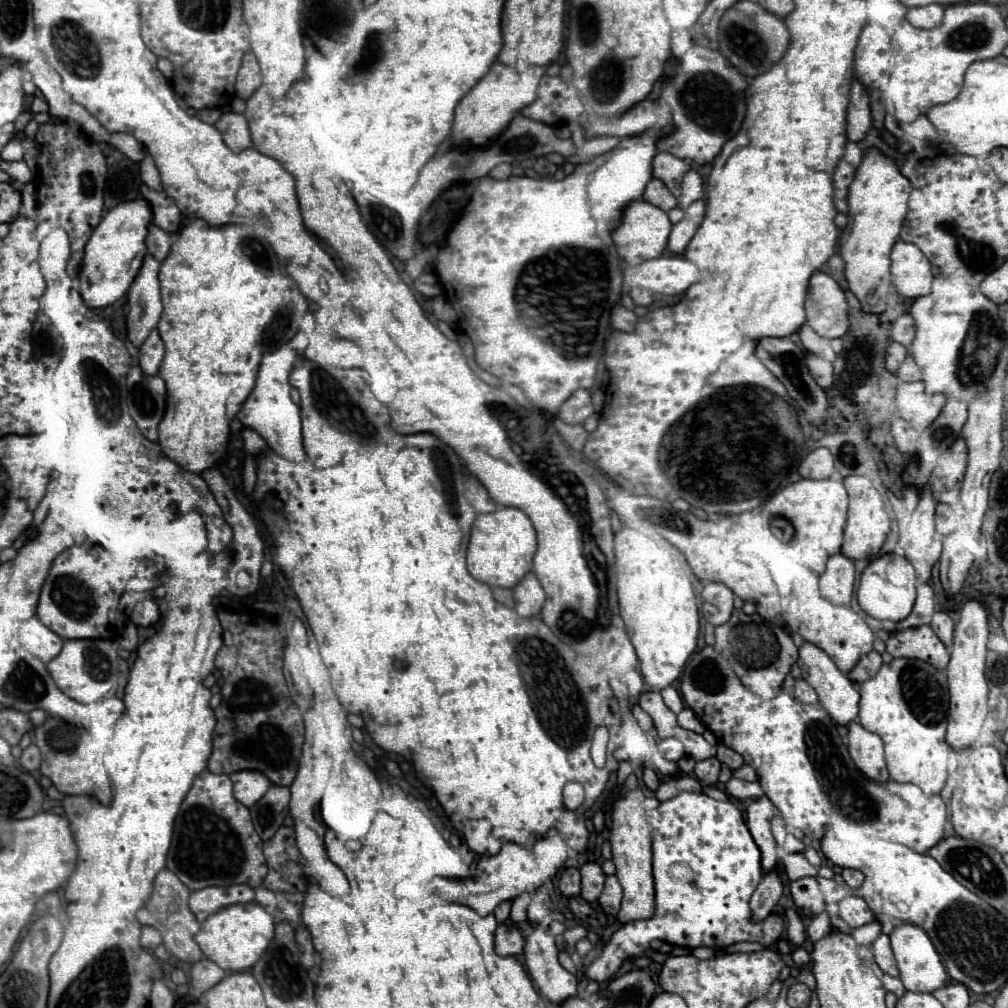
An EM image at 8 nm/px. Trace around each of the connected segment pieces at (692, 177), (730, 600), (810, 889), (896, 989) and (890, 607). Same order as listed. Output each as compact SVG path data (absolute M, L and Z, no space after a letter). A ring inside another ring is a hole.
M690 170L690 172L684 176L680 188L682 188L682 196L680 196L682 208L686 208L686 206L690 206L692 202L704 198L704 182L702 182L700 174L694 172L694 170Z
M708 582L702 590L702 614L712 626L724 624L734 610L734 594L722 582Z
M812 876L794 880L794 882L790 884L790 890L792 890L792 898L794 898L796 906L802 908L808 916L812 916L812 914L810 914L810 904L812 904L812 898L820 892L818 880L812 878Z
M884 974L882 976L882 984L884 984L884 988L888 990L888 992L892 992L892 994L896 994L898 998L902 998L904 996L904 986L902 986L902 982L900 982L900 978L894 978L894 976L888 976L888 974Z
M884 554L872 560L860 576L858 602L860 608L872 618L900 622L912 612L914 600L916 600L916 572L912 564L898 554Z

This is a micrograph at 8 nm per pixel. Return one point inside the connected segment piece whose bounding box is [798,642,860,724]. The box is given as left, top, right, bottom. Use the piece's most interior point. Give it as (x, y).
(838, 695)

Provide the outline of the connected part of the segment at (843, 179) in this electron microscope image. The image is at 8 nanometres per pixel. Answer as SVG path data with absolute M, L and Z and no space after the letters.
M840 160L834 172L834 206L838 212L848 212L848 188L854 178L856 168L850 166L846 160Z

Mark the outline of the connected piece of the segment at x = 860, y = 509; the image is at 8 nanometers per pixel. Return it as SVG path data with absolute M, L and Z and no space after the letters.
M848 476L848 478L844 478L844 486L850 496L850 508L848 508L848 522L844 528L842 554L846 554L852 560L874 558L882 550L882 544L890 532L890 518L884 508L882 496L874 488L874 484L864 476Z

